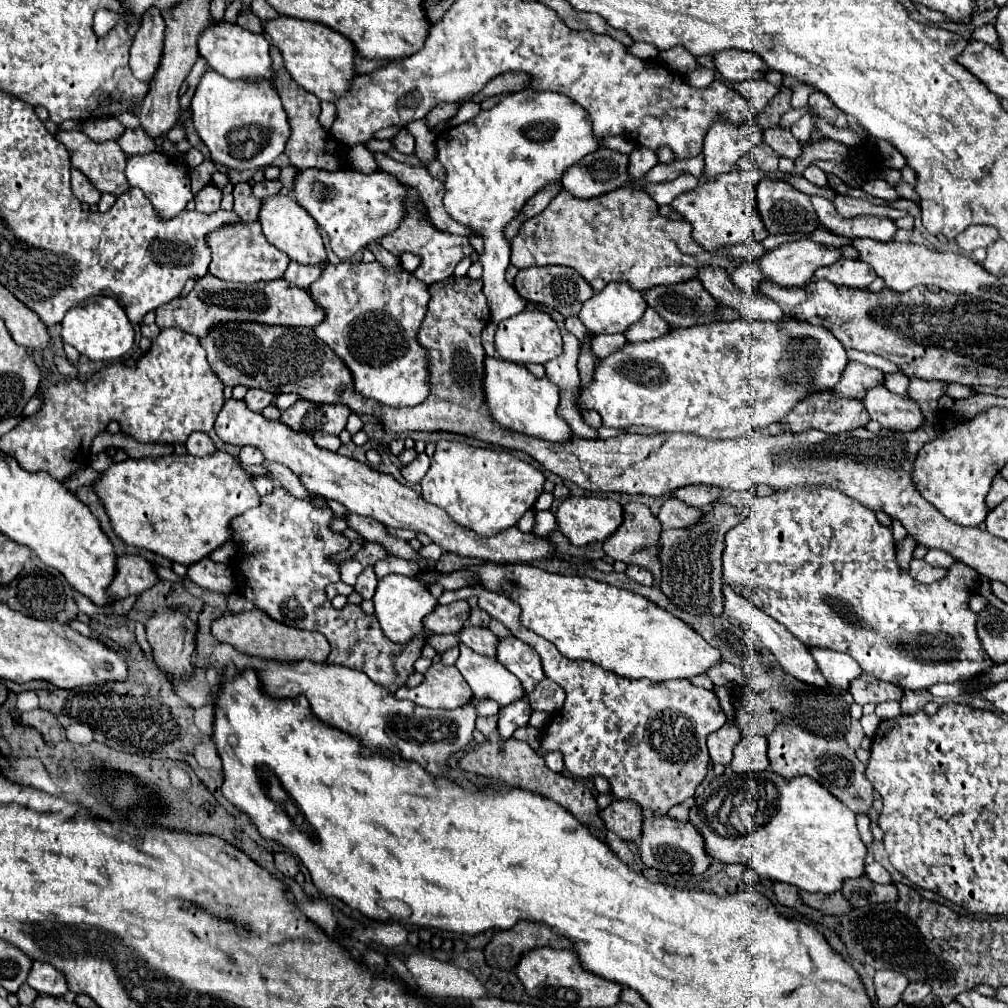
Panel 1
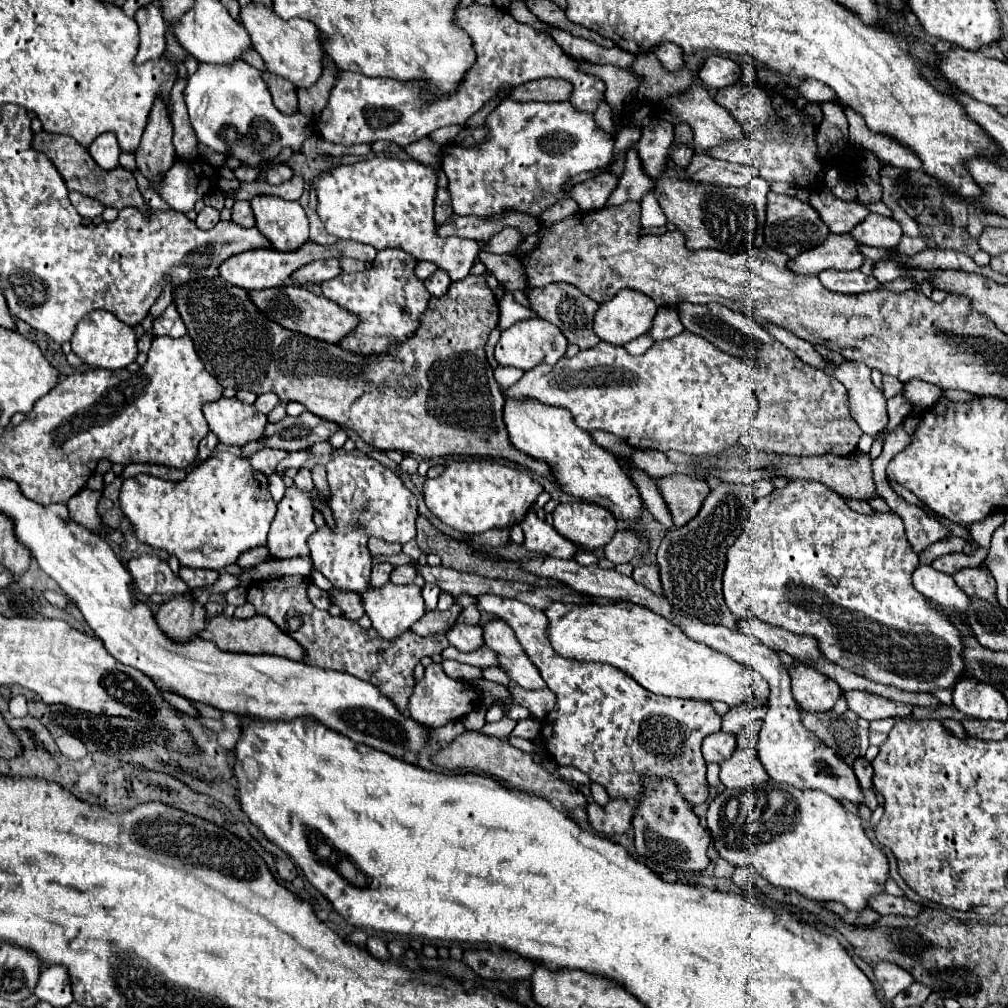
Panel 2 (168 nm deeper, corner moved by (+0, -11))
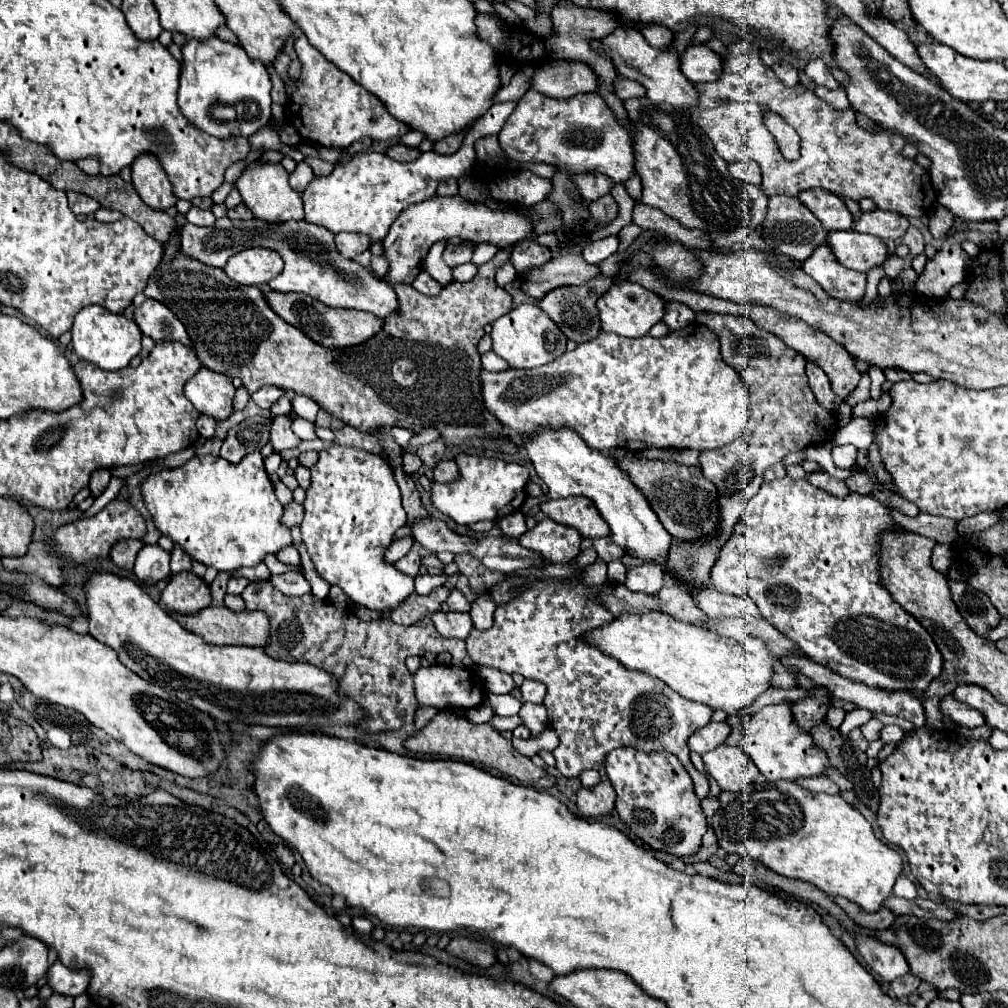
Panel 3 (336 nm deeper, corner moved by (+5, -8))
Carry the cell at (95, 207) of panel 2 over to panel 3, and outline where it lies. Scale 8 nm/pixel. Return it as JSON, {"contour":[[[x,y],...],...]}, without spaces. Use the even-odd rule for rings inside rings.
{"contour":[[[68,192],[68,202],[74,214],[94,214],[100,208],[100,204],[94,198],[76,192]]]}

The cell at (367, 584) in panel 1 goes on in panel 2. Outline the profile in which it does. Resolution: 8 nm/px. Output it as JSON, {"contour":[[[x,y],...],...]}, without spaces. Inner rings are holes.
{"contour":[[[379,563],[379,565],[375,565],[373,567],[373,571],[371,571],[371,579],[369,579],[369,583],[371,583],[371,587],[383,587],[387,581],[389,581],[389,573],[393,571],[393,565],[389,565],[389,563]]]}

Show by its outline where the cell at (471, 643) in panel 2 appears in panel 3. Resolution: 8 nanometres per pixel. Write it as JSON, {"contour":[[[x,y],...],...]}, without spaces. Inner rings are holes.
{"contour":[[[438,610],[432,614],[432,622],[434,622],[436,630],[446,638],[464,640],[472,628],[470,614],[466,614],[466,612],[442,612],[442,610]]]}

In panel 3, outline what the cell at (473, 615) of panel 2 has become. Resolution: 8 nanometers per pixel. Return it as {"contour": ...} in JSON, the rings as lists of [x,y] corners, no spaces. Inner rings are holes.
{"contour":[[[450,590],[450,596],[446,598],[444,606],[448,610],[454,610],[454,612],[470,612],[470,602],[466,600],[466,596],[458,590]]]}

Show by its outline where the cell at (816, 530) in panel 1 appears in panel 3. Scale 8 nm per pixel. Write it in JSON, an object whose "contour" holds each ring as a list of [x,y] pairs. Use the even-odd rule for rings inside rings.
{"contour":[[[790,476],[782,478],[782,480],[772,480],[762,484],[762,488],[758,490],[758,494],[746,504],[744,516],[742,520],[736,524],[734,528],[734,536],[722,546],[720,556],[710,572],[710,580],[714,584],[714,588],[722,594],[736,594],[736,596],[748,596],[760,610],[762,618],[772,624],[778,632],[782,632],[786,638],[790,638],[794,644],[798,644],[798,648],[816,664],[826,666],[828,670],[832,670],[838,676],[846,676],[852,682],[860,682],[872,688],[880,688],[886,692],[898,692],[898,690],[910,690],[910,692],[924,692],[928,688],[928,684],[938,676],[938,672],[942,672],[942,654],[938,652],[932,636],[920,626],[918,620],[914,620],[900,604],[896,604],[890,596],[888,590],[882,586],[880,582],[880,574],[878,574],[878,550],[876,550],[876,542],[878,536],[882,534],[882,530],[890,526],[894,528],[894,522],[890,520],[888,510],[874,498],[870,496],[860,496],[860,494],[848,494],[842,500],[812,486],[806,478],[802,480],[792,480]],[[772,556],[784,556],[784,562],[780,566],[766,566],[764,558],[772,558]]]}

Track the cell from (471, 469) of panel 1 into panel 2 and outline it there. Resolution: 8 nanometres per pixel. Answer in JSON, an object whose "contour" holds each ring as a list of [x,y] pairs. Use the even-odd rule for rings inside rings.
{"contour":[[[477,458],[449,461],[439,477],[425,479],[423,483],[423,495],[429,511],[445,525],[467,535],[499,527],[509,529],[521,523],[541,491],[541,483],[531,475],[501,465],[496,460]]]}

